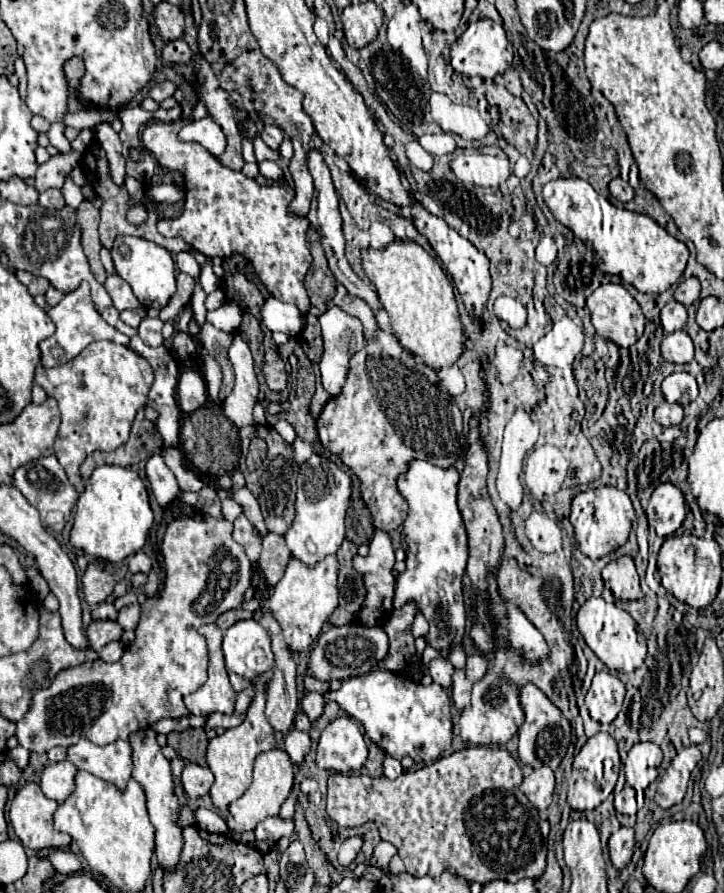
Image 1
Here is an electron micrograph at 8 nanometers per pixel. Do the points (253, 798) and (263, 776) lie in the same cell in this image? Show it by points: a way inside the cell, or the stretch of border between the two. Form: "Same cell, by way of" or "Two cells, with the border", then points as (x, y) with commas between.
Same cell, by way of (261, 787)

